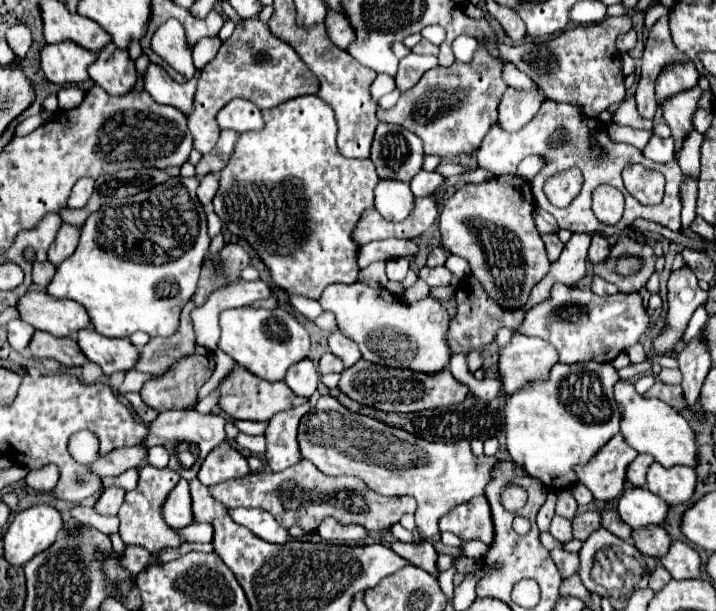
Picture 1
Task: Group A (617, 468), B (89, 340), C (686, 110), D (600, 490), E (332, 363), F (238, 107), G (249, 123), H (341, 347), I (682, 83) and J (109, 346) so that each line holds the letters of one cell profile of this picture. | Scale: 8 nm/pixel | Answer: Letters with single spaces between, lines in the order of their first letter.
A D
B J
C
E
F G
H
I

